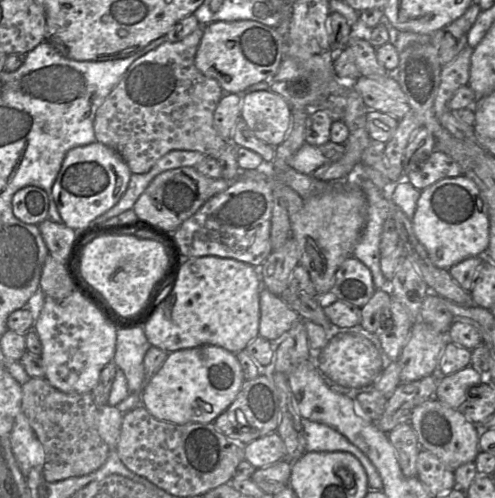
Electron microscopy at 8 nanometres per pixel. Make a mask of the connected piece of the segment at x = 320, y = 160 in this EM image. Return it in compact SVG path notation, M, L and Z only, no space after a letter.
M331 141L321 146L304 143L292 158L291 167L299 173L312 175L319 167L340 159L344 152L345 146L343 144Z

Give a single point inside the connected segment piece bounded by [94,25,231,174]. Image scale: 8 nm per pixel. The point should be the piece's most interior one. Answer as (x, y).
(162, 103)

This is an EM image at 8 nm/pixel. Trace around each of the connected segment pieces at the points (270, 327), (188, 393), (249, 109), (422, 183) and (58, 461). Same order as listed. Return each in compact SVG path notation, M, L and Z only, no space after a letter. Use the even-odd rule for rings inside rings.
M266 288L260 291L259 336L277 343L301 319L280 296Z
M214 345L182 349L168 353L162 367L147 380L141 404L160 421L213 423L237 398L244 381L236 354Z
M271 90L245 92L242 95L241 119L259 140L279 146L291 127L291 106Z
M435 150L418 169L408 173L408 181L419 191L444 178L462 175L460 165L446 153Z
M30 378L22 385L22 409L45 451L44 476L50 482L79 477L99 469L109 456L110 447L104 442L98 431L99 406L96 405L92 393L65 393L53 387L45 378Z

